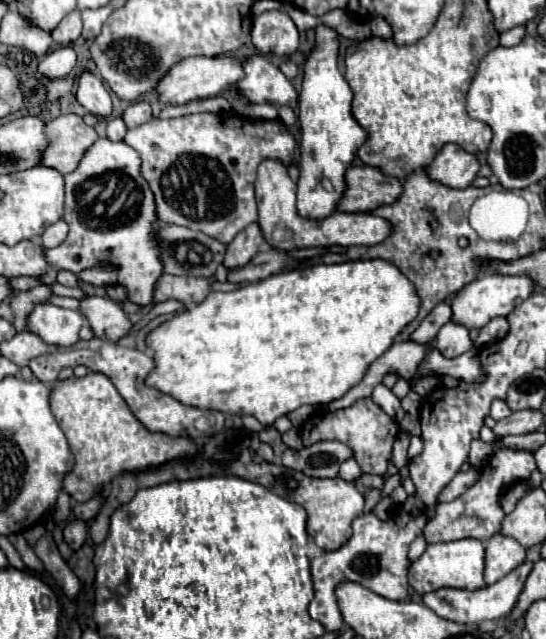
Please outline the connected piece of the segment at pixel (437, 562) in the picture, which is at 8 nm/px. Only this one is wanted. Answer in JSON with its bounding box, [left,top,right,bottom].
[409,540,485,594]

